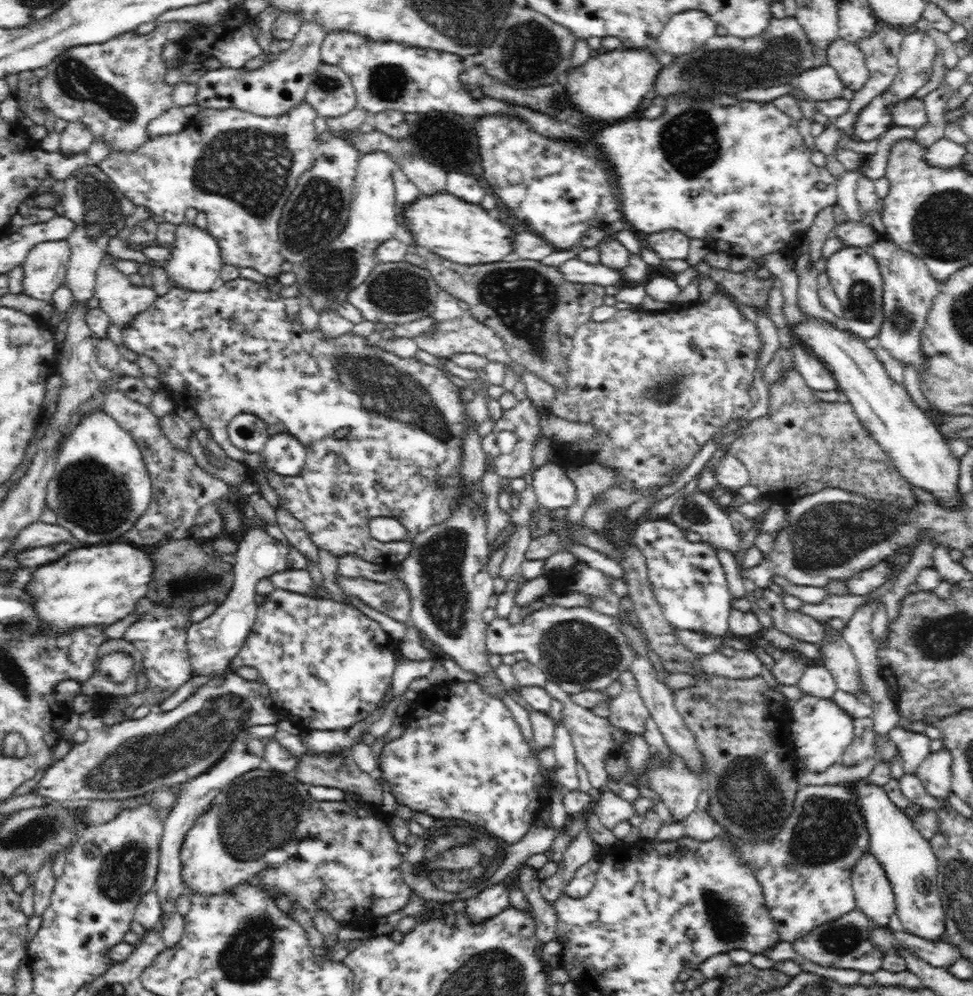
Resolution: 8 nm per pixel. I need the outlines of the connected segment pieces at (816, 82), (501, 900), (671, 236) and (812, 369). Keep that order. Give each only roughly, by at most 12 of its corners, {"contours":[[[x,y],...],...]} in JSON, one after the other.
{"contours":[[[830,65],[802,72],[795,84],[809,102],[842,98]],[[506,881],[486,887],[466,899],[471,922],[498,916],[508,908]],[[677,230],[642,236],[644,245],[668,260],[686,260],[689,237]],[[797,342],[793,368],[812,390],[838,390],[822,359]]]}

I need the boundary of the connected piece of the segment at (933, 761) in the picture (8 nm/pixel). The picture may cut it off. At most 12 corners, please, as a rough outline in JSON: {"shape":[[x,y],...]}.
{"shape":[[950,751],[928,754],[914,773],[928,794],[948,797],[952,782]]}

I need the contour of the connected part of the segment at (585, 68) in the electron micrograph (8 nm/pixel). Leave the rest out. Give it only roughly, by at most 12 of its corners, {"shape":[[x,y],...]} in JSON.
{"shape":[[648,47],[606,51],[568,74],[598,122],[638,108],[662,68]]}

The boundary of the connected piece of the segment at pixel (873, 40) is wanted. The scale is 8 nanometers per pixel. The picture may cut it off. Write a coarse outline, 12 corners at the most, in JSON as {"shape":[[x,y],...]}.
{"shape":[[879,23],[855,44],[870,78],[833,120],[852,132],[860,111],[890,87],[900,71],[904,28]]}

